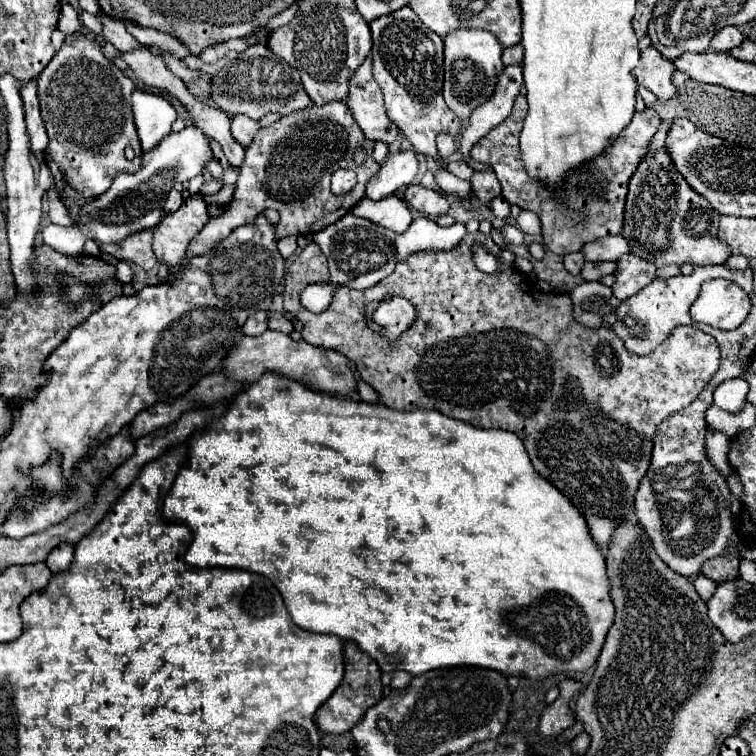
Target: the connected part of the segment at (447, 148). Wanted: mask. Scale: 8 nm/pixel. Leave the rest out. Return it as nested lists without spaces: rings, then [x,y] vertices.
[[[439,133],[437,135],[437,149],[439,149],[439,155],[449,159],[449,155],[455,151],[455,139],[451,139],[451,135],[447,133]]]

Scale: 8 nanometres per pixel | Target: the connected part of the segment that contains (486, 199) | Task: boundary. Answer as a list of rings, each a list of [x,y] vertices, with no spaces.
[[[477,171],[471,177],[471,185],[473,185],[473,195],[479,199],[481,205],[489,205],[497,195],[501,195],[501,185],[495,179],[493,171]]]

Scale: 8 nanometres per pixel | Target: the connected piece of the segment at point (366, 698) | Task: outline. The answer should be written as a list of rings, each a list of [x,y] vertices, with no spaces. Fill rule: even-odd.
[[[355,641],[343,643],[343,661],[345,661],[345,675],[339,687],[333,691],[333,695],[317,709],[315,723],[325,733],[345,733],[351,727],[355,727],[357,721],[365,715],[369,707],[373,707],[381,699],[381,669],[379,665],[363,651],[359,651],[359,645]]]

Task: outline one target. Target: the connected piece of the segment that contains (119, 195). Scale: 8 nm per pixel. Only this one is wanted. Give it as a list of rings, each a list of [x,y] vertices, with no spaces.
[[[191,125],[181,133],[171,133],[163,139],[163,143],[159,143],[159,147],[143,155],[139,171],[119,171],[109,191],[83,203],[83,209],[79,209],[79,219],[69,227],[47,225],[43,229],[43,243],[63,255],[79,255],[87,239],[95,239],[99,243],[121,243],[121,239],[127,239],[133,233],[153,229],[157,225],[159,193],[167,193],[175,181],[185,183],[199,175],[209,159],[213,159],[209,137],[205,137],[197,127]]]

